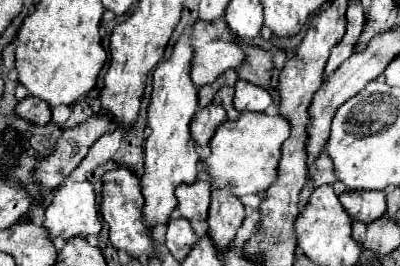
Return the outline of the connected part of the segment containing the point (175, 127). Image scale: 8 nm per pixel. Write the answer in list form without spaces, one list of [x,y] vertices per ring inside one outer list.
[[[182,37],[182,41],[174,47],[170,59],[162,61],[152,77],[152,97],[148,105],[148,127],[152,133],[146,137],[144,175],[140,179],[142,195],[146,199],[142,219],[150,229],[154,229],[158,223],[168,223],[170,213],[178,203],[174,189],[182,183],[192,185],[196,181],[196,165],[200,157],[196,153],[196,143],[192,143],[188,125],[192,121],[192,115],[196,113],[198,89],[190,81],[190,59],[192,47],[188,45],[188,37]]]

